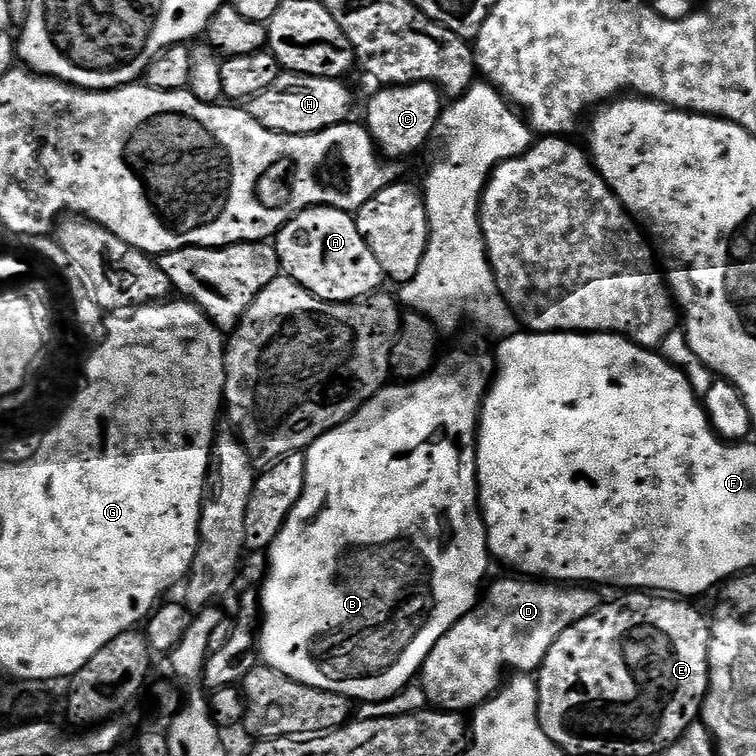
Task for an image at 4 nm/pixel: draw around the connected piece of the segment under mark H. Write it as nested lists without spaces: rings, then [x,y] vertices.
[[[281,71],[280,77],[274,82],[274,86],[266,86],[262,94],[252,97],[247,101],[246,111],[266,130],[274,130],[278,134],[314,134],[326,130],[330,126],[349,123],[352,112],[352,92],[344,85],[343,79],[318,78],[310,74],[298,74],[297,72]]]

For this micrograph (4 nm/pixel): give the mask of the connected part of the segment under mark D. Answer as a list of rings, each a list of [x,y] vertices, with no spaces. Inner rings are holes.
[[[536,578],[516,579],[520,580],[496,580],[492,585],[489,583],[476,607],[467,612],[453,628],[446,630],[446,634],[438,638],[434,650],[430,650],[426,662],[420,667],[418,684],[424,689],[427,703],[433,709],[464,714],[467,708],[479,708],[496,695],[505,679],[504,671],[507,668],[513,668],[511,671],[516,674],[535,673],[542,666],[550,646],[558,642],[558,634],[562,634],[562,630],[570,630],[574,622],[582,622],[582,618],[602,607],[602,599],[596,593],[599,591],[588,586],[561,586]]]

